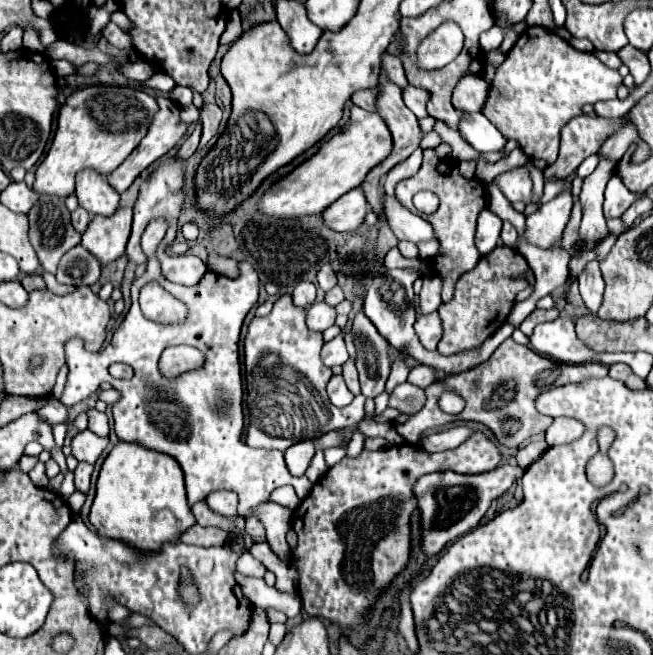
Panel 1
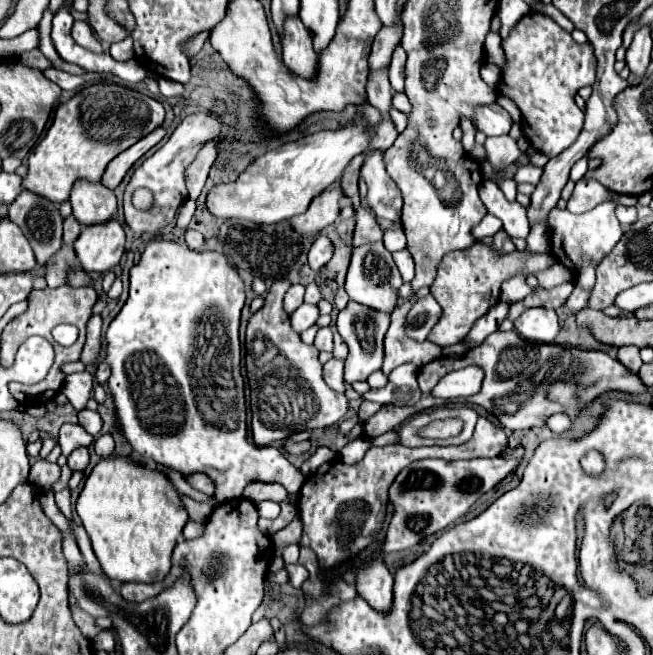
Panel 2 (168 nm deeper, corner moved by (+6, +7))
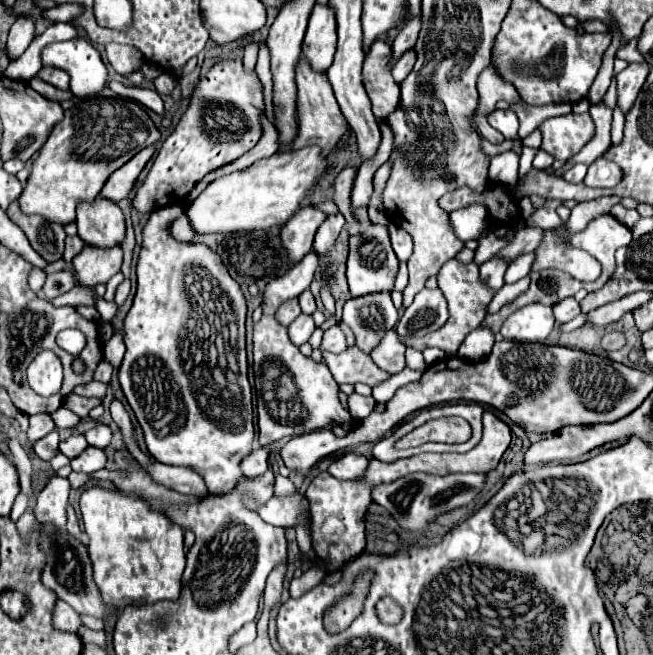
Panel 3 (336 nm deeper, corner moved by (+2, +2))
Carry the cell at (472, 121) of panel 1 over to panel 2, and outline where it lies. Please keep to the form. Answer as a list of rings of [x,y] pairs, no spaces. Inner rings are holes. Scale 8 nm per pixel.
[[[491,103],[491,105],[479,107],[479,111],[475,113],[473,123],[485,135],[505,135],[505,133],[509,133],[513,121],[511,121],[509,113],[501,105]]]

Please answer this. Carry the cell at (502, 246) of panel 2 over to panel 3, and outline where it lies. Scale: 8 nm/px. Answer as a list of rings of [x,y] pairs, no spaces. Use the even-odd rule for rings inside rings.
[[[493,256],[491,260],[483,262],[479,268],[483,282],[487,282],[493,290],[499,290],[503,286],[503,274],[505,274],[507,266],[509,266],[509,262],[501,256]]]

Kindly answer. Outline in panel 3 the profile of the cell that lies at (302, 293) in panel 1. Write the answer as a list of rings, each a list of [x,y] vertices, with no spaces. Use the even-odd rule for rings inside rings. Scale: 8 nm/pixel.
[[[293,298],[293,300],[287,300],[287,302],[283,302],[283,304],[279,306],[279,310],[277,310],[277,320],[279,320],[281,324],[289,326],[289,324],[299,316],[299,314],[301,314],[299,300]]]

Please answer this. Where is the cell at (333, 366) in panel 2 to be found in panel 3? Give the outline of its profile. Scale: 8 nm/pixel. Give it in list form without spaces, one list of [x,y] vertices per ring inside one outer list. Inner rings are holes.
[[[357,346],[343,350],[341,354],[331,354],[331,352],[323,352],[325,364],[331,370],[333,378],[337,380],[337,384],[369,384],[375,386],[377,382],[389,378],[389,374],[385,374],[383,370],[379,370],[373,360],[363,354]]]

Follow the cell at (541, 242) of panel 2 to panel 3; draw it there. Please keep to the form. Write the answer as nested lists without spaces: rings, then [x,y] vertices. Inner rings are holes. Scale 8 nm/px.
[[[531,252],[531,254],[521,254],[515,262],[509,264],[509,268],[507,268],[507,272],[505,272],[505,284],[515,284],[517,280],[529,276],[533,262],[535,262],[535,252]]]

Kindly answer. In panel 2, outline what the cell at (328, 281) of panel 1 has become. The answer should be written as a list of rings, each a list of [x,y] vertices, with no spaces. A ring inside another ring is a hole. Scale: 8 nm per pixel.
[[[317,235],[309,249],[309,265],[313,271],[319,271],[333,257],[333,243],[327,235]]]

